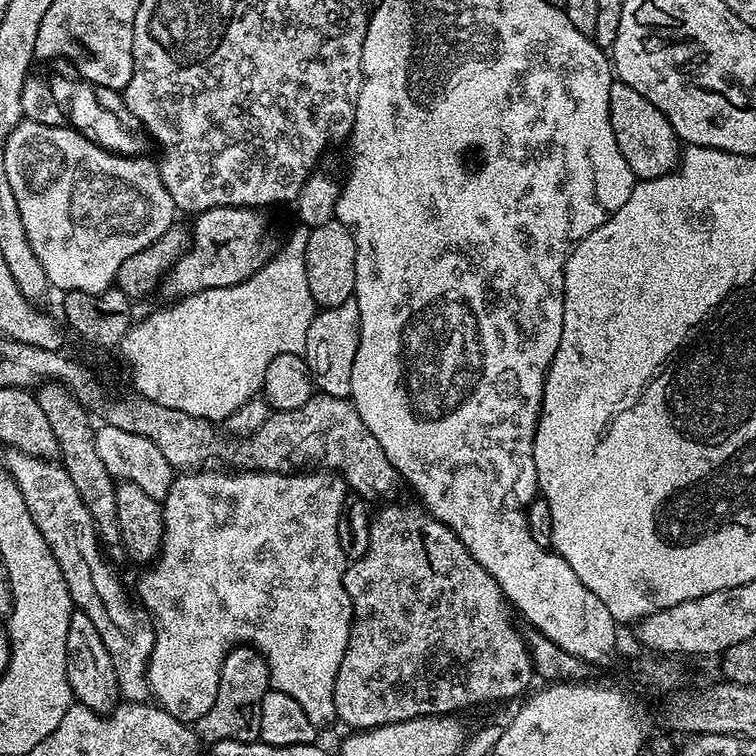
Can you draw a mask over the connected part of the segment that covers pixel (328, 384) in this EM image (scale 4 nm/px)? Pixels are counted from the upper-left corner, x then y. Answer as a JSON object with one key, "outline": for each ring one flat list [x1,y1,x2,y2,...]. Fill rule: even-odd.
{"outline":[[355,298,317,311,310,322,310,330,306,330,306,350,303,354,317,393,334,398,351,397,350,374,354,374,354,354,358,354,359,341,360,315]]}

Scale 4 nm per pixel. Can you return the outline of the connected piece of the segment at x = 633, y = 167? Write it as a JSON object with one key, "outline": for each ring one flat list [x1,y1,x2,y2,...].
{"outline":[[613,82,610,86,610,126,614,130,614,142,618,142,618,150,622,150,622,158,626,158,626,166,636,175,637,181,653,180,672,171,680,163,682,142,676,137,674,126,638,90,630,86]]}

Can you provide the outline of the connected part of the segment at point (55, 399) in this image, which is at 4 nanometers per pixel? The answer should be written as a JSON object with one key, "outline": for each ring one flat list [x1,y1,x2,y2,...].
{"outline":[[45,382,39,385,35,398,38,406,42,406,50,427,54,429,54,438,58,438,59,463,63,464,66,474,70,474,70,482,74,482,78,494,82,494,82,502,86,502,86,510,90,510,90,518,94,522,101,545,108,550,119,549,117,481,106,470,102,458,98,458,98,450,94,447,97,425,92,424,93,417,65,384]]}

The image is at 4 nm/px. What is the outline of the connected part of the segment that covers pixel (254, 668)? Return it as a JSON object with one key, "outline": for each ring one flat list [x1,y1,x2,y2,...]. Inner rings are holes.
{"outline":[[237,646,228,651,222,662,218,678,218,694,214,694,214,706,202,714,194,725,194,731,201,741,241,740,257,743,262,726,262,698,270,690,268,663,263,654,247,646]]}

